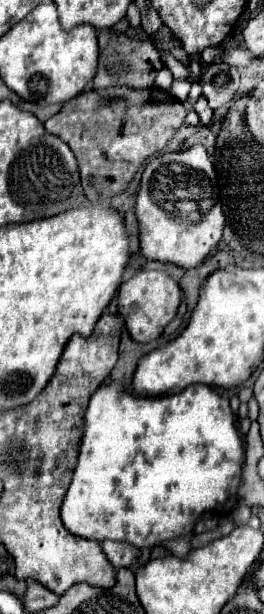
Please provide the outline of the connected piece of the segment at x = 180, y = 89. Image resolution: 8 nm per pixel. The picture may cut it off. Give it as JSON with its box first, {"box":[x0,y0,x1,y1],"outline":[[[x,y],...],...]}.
{"box":[170,78,192,102],"outline":[[[188,78],[188,80],[174,80],[174,82],[172,82],[172,90],[170,90],[170,94],[172,94],[176,100],[184,102],[184,100],[188,98],[190,88],[192,88],[192,80],[190,80],[190,78]]]}

